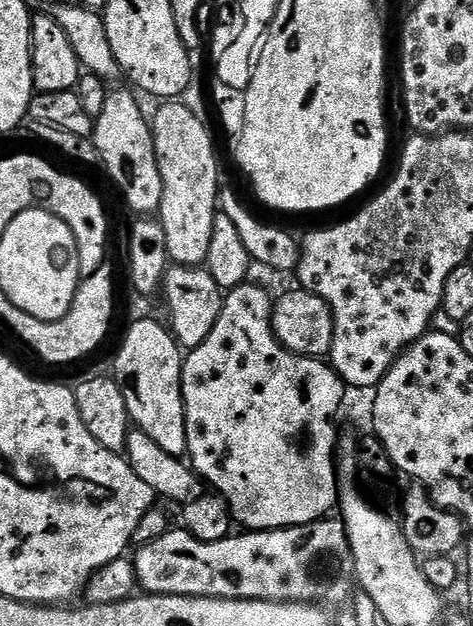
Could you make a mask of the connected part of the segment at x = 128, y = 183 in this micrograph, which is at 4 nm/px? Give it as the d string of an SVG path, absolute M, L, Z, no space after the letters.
M113 88L107 94L102 113L94 118L91 140L96 143L99 164L112 176L124 201L136 215L152 215L162 203L162 175L158 171L149 118L140 110L141 98L131 88Z

